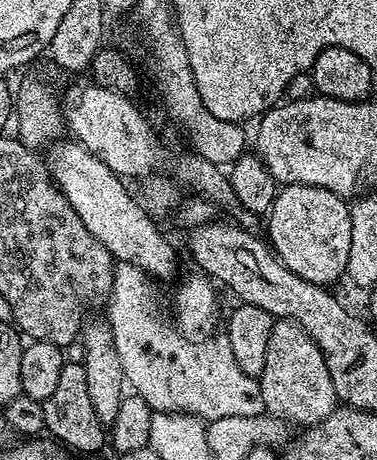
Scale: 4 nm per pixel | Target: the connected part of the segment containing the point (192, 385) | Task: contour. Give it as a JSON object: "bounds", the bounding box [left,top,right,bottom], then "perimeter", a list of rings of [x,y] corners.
{"bounds":[106,263,265,422],"perimeter":[[[115,263],[111,296],[106,304],[106,321],[114,333],[115,348],[121,357],[124,378],[129,387],[142,396],[155,413],[192,414],[206,422],[223,417],[265,413],[259,381],[246,376],[235,363],[227,337],[220,336],[216,340],[202,342],[206,340],[195,340],[182,334],[169,319],[166,320],[153,286],[153,279],[136,265]]]}

